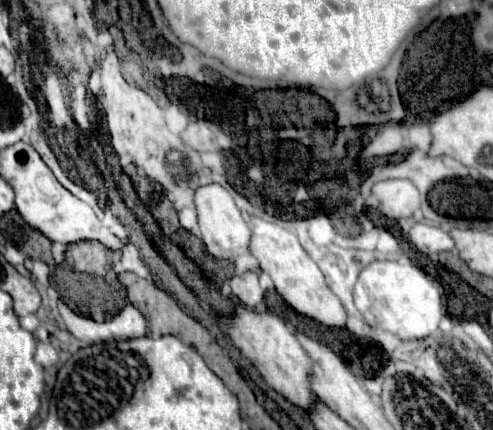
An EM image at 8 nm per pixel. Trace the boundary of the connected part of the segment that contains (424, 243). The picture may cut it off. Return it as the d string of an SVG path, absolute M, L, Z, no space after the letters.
M414 224L410 230L410 242L422 252L422 254L438 254L444 250L452 250L454 242L448 232L430 226L430 224Z

